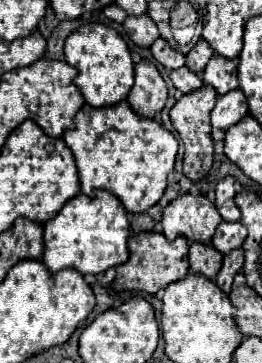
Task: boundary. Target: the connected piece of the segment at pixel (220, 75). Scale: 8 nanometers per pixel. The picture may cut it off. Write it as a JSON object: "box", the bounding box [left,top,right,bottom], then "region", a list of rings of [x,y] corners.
{"box":[204,55,238,95],"region":[[[212,55],[204,69],[204,85],[212,85],[216,93],[224,95],[238,87],[236,59],[224,59],[222,55]]]}

